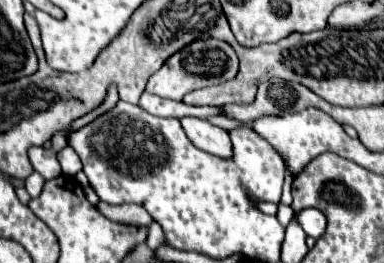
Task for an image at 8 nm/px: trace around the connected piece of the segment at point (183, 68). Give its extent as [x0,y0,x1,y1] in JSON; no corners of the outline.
[145,39,239,101]

